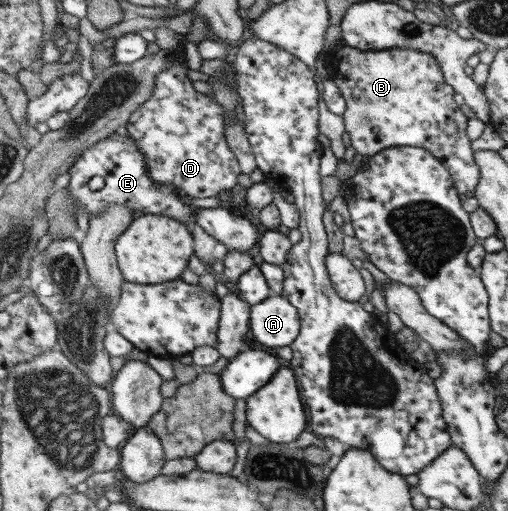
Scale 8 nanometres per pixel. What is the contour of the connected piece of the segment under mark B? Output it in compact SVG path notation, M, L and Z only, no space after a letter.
M339 42L321 58L326 76L344 99L344 131L355 152L366 158L393 146L424 149L448 171L459 198L471 195L479 170L465 136L468 119L454 104L454 90L445 84L440 67L428 53L400 47L361 51Z

